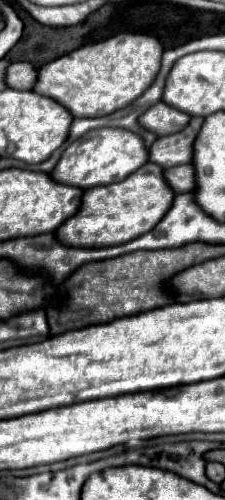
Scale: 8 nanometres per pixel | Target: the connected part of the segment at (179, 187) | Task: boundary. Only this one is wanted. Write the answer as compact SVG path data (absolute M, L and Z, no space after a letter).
M178 165L178 167L164 169L164 179L175 194L190 193L194 189L194 167Z

